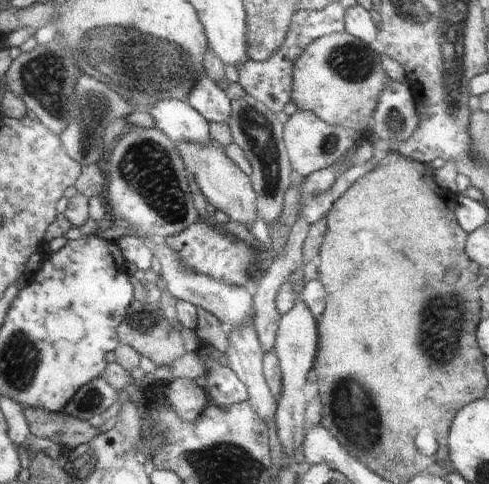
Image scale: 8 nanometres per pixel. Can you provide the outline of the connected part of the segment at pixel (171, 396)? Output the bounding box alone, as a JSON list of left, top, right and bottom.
[165,377,212,422]

